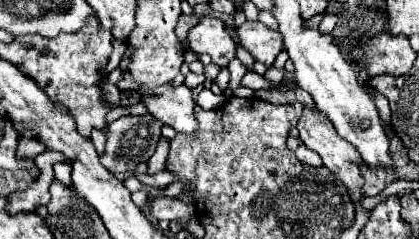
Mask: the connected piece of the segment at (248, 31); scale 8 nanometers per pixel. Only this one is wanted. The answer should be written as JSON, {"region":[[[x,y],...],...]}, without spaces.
{"region":[[[245,21],[235,29],[235,33],[239,37],[239,43],[255,57],[255,61],[265,63],[267,67],[271,67],[275,57],[285,49],[283,35],[259,21]]]}

